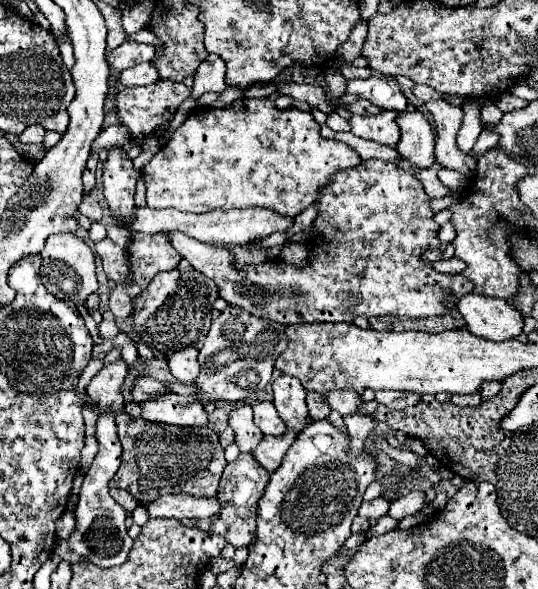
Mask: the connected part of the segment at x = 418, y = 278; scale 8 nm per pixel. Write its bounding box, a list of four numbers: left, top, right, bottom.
[168,160,474,326]

